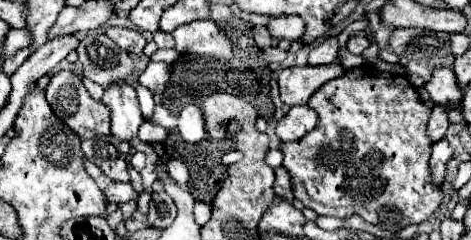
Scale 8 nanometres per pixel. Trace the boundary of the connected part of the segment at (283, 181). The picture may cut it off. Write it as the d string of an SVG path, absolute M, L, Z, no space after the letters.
M276 167L274 171L276 171L274 193L276 193L278 197L282 197L282 199L286 199L286 201L290 201L290 203L292 203L294 193L292 193L292 189L290 189L290 175L288 175L288 171L286 171L284 167Z

